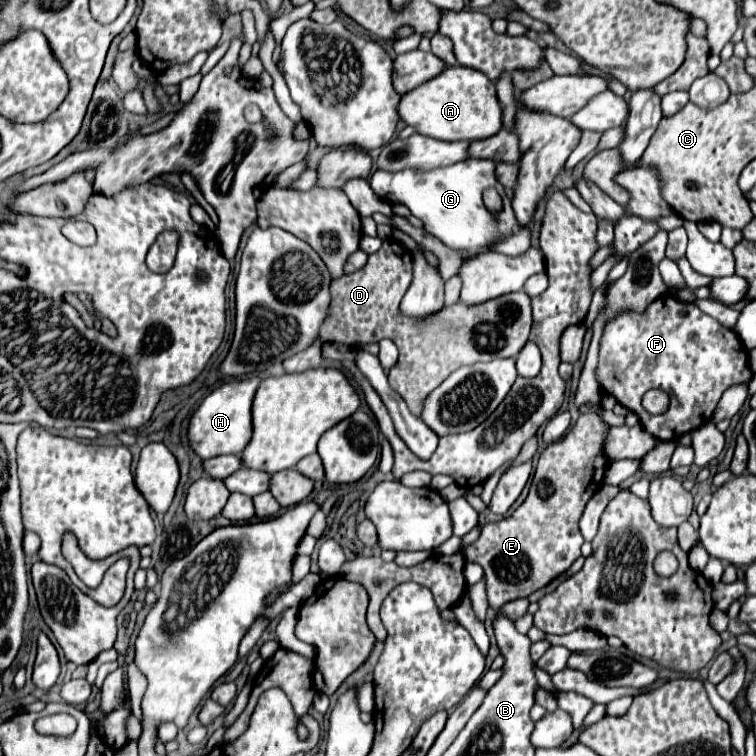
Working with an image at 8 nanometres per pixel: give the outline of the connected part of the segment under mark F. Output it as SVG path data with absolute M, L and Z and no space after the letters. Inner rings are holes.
M665 294L657 298L643 314L623 312L613 322L605 326L605 334L599 350L599 366L597 378L601 382L603 392L611 394L625 408L639 414L643 428L657 440L677 440L683 434L695 430L713 418L713 412L723 396L723 392L735 384L745 384L753 378L753 370L749 368L747 348L741 344L741 338L723 328L715 318L703 314L693 302L679 302L675 296ZM661 388L671 396L671 406L667 412L653 416L645 408L641 408L641 398L647 390Z

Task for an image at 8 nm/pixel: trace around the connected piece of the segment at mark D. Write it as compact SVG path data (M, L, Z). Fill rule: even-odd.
M383 240L383 246L369 256L361 270L343 274L331 282L333 300L329 318L321 326L321 340L347 346L371 344L383 338L397 342L399 362L390 369L388 381L391 388L405 398L409 410L419 416L429 392L459 366L517 356L531 332L531 298L525 292L513 292L475 306L455 302L453 306L443 306L437 316L425 316L425 320L401 318L399 302L407 292L411 278L411 254L405 250L399 252L397 240Z

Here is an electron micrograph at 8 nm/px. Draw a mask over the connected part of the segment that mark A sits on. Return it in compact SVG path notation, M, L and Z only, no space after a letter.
M465 66L445 68L441 74L437 74L437 78L427 80L413 92L403 94L397 104L397 114L419 134L447 142L483 140L497 134L503 126L495 82L491 82L483 72Z

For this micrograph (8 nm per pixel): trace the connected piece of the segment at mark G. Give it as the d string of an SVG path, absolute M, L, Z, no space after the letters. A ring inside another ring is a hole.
M467 158L453 166L435 168L433 172L381 172L371 178L371 188L389 204L405 204L413 216L421 218L425 230L437 236L443 244L455 250L465 250L471 256L479 256L487 246L503 236L509 236L517 226L511 200L495 174L495 162L489 159ZM495 186L503 198L503 210L491 216L483 204L483 190Z

